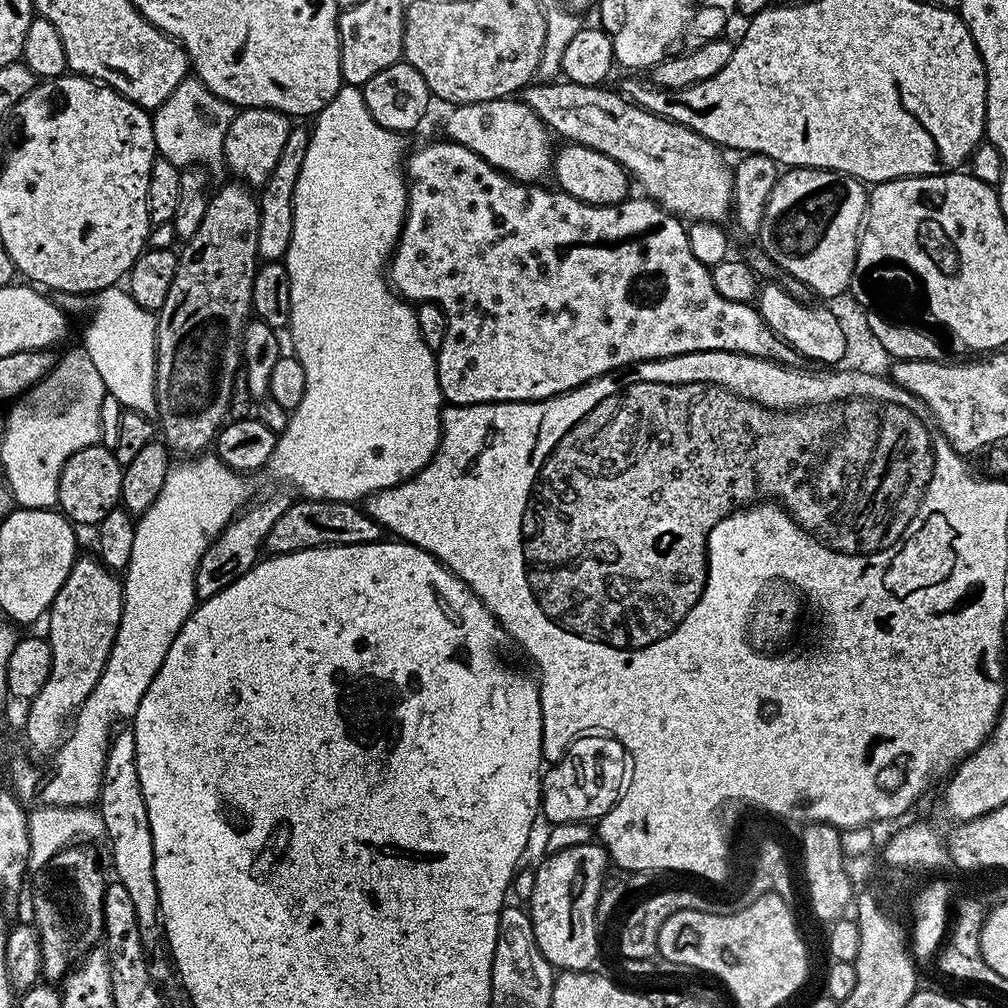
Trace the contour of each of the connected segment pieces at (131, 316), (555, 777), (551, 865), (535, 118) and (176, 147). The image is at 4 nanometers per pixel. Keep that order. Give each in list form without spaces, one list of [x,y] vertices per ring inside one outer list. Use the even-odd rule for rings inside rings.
[[[112,285],[85,297],[90,314],[82,350],[97,367],[105,391],[129,411],[145,416],[156,412],[155,387],[150,385],[155,373],[156,316],[134,302],[129,293],[120,286]],[[148,382],[148,386],[145,386]]]
[[[596,734],[593,735],[593,740],[584,740],[585,738],[576,738],[571,741],[567,745],[566,755],[563,758],[565,760],[560,760],[556,765],[553,766],[552,769],[545,771],[542,776],[542,816],[543,819],[548,819],[547,823],[549,825],[554,824],[579,824],[581,822],[595,822],[601,816],[605,815],[605,809],[608,808],[609,805],[613,805],[620,801],[620,794],[624,791],[626,787],[626,781],[630,776],[630,760],[626,755],[624,748],[621,746],[619,739],[615,736],[604,735],[604,734]]]
[[[570,846],[547,858],[541,862],[540,868],[535,869],[533,894],[526,904],[534,926],[534,938],[538,938],[538,950],[542,950],[542,954],[548,953],[558,964],[584,967],[592,960],[595,951],[592,907],[596,900],[604,856],[599,848]]]
[[[505,98],[503,100],[487,100],[477,104],[462,104],[456,107],[448,106],[444,112],[444,132],[449,141],[474,150],[491,168],[503,172],[505,176],[517,182],[540,182],[544,175],[549,175],[550,165],[554,160],[554,148],[548,145],[549,129],[534,110],[520,98]]]
[[[185,78],[182,83],[175,88],[174,94],[160,104],[152,114],[152,129],[154,130],[154,140],[156,151],[159,157],[171,166],[177,168],[190,168],[199,166],[201,169],[214,172],[224,172],[224,143],[226,142],[226,130],[230,130],[230,122],[236,117],[237,109],[230,102],[215,96],[204,83],[195,78]]]

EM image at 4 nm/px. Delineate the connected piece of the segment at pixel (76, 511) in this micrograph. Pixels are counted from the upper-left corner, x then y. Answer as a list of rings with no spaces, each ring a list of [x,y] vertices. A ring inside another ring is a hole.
[[[101,442],[78,450],[64,464],[60,471],[60,481],[56,491],[56,504],[59,511],[76,526],[81,524],[100,525],[112,510],[120,504],[123,467],[115,457],[113,449]]]

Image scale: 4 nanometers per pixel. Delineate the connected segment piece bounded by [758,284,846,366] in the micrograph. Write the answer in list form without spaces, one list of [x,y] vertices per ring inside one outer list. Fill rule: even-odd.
[[[772,284],[769,288],[759,289],[758,311],[764,323],[772,329],[777,337],[780,336],[796,352],[801,352],[808,360],[817,360],[822,366],[839,365],[841,359],[846,354],[846,339],[842,334],[842,329],[838,324],[838,319],[834,318],[827,310],[827,307],[811,308],[808,304],[803,304],[800,300],[795,300],[790,293],[778,285]]]

